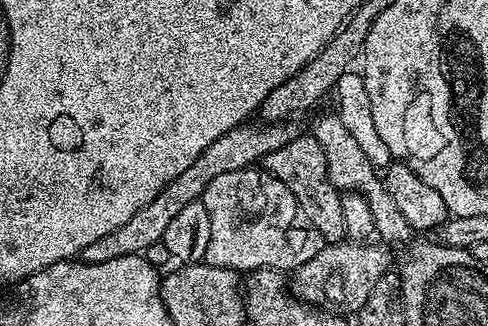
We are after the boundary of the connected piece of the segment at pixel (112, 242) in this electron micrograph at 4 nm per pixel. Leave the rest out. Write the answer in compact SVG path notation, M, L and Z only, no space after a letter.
M256 121L241 123L240 126L230 129L230 133L222 133L222 137L218 137L214 145L206 148L198 157L198 161L194 161L194 165L189 165L183 173L178 173L178 177L174 177L174 181L170 181L170 185L166 185L166 189L162 189L162 193L158 193L158 197L154 197L150 205L142 205L142 209L138 209L138 213L134 213L130 221L118 225L114 233L106 233L106 237L98 237L98 241L86 245L86 249L80 251L79 258L86 263L101 263L114 261L114 257L143 255L149 245L163 240L170 221L182 210L182 205L197 202L203 196L206 185L214 181L214 177L259 164L266 153L274 153L274 149L282 149L282 145L294 141L298 133L298 127L295 127L297 124L292 121L263 125L257 123Z

